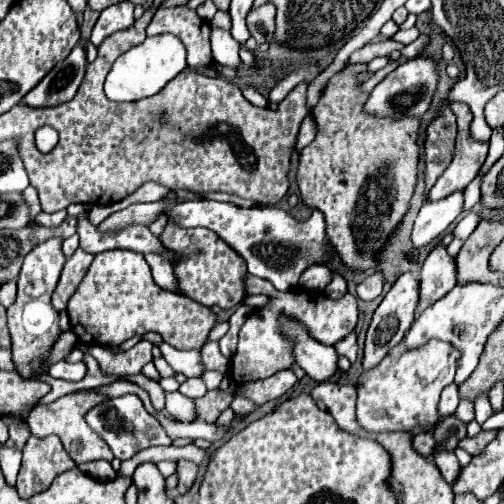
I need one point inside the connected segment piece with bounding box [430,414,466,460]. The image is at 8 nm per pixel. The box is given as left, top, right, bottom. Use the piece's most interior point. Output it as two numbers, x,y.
450,430

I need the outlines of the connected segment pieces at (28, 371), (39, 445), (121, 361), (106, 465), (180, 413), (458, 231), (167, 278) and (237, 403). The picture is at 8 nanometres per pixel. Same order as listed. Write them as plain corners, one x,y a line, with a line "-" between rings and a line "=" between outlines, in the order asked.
50,238
42,244
38,244
26,258
18,276
18,294
16,302
6,310
8,312
8,328
12,336
12,354
16,368
22,378
32,378
40,370
40,360
48,356
48,350
52,342
60,334
58,326
58,312
50,304
50,296
56,288
56,282
60,278
60,270
66,262
66,256
60,250
62,238
=
30,436
24,446
22,466
18,472
18,494
32,496
36,492
42,492
52,484
56,474
66,472
74,466
76,462
68,456
68,452
64,452
64,446
60,444
58,436
=
140,340
134,348
114,354
108,346
93,344
89,346
90,354
98,360
98,366
104,374
114,376
134,376
142,372
142,366
152,360
152,342
=
92,460
92,462
84,462
78,466
84,474
98,478
98,480
114,480
116,478
116,470
112,468
110,462
104,460
=
166,392
166,408
168,408
168,414
178,418
180,422
194,420
194,404
190,398
182,396
180,392
=
474,212
464,214
464,216
460,218
460,222
454,226
452,236
454,236
454,238
460,238
460,240
466,240
466,238
474,232
474,228
478,226
478,222
480,222
480,218
478,218
=
146,254
144,258
146,258
146,262
148,262
150,268
152,268
154,282
156,282
158,286
162,286
162,288
170,288
170,290
176,292
178,282
176,282
176,276
174,276
172,266
170,266
168,262
162,262
158,256
152,256
152,254
=
236,396
236,398
234,398
234,402
232,402
232,408
234,408
234,412
236,412
236,414
244,416
244,414
250,414
256,406
254,406
250,400
246,400
246,398
242,398
242,396

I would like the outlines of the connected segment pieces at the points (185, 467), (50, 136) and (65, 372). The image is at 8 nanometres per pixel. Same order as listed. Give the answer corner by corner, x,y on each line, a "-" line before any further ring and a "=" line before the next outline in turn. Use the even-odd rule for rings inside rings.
178,460
176,474
178,474
178,488
182,488
186,492
192,486
192,482
196,480
198,466
194,462
188,462
188,460
=
49,126
38,129
35,134
36,146
43,154
50,152
50,150
58,143
58,140
58,133
-
50,142
52,142
52,144
=
76,362
76,364
54,364
50,366
48,374
52,378
60,378
60,380
70,380
70,382
76,382
76,380
82,380
86,376
88,368
84,362

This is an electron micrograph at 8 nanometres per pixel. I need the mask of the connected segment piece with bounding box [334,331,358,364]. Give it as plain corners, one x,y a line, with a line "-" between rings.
356,331
351,332
345,339
335,344
334,348
339,355
347,357
350,363
353,364
358,352

